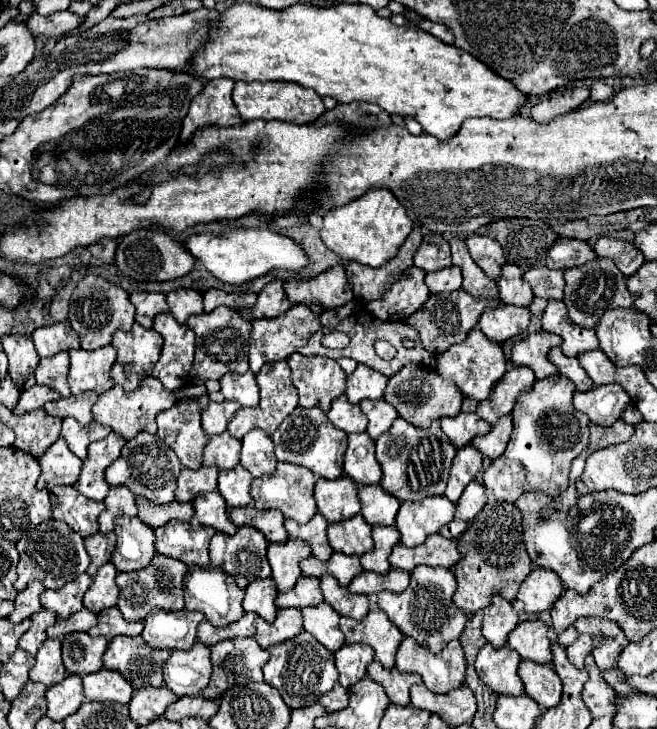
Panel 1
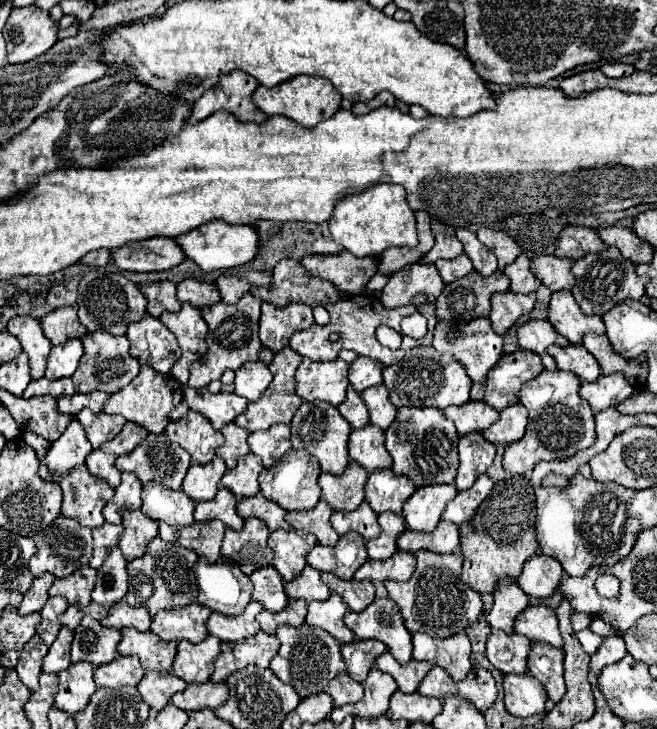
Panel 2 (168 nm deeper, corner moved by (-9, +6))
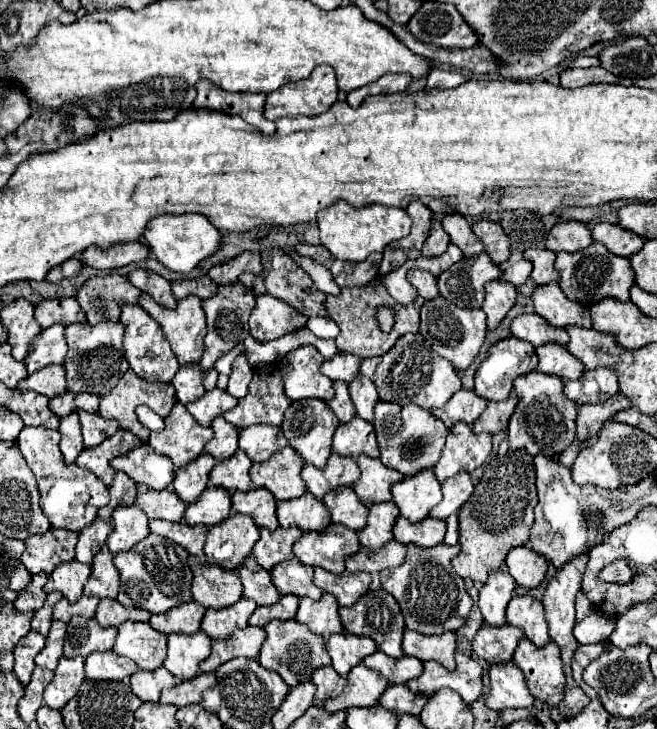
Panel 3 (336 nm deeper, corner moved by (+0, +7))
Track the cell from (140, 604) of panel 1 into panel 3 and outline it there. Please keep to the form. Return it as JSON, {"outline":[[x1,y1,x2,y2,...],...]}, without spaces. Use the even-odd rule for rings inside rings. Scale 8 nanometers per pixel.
{"outline":[[149,535,143,541,139,541,129,551,115,555,115,565,121,573,121,589,117,595,117,601,121,605,131,605,145,609,149,613,165,613,185,601,191,601,191,571,187,565,189,553,159,535]]}

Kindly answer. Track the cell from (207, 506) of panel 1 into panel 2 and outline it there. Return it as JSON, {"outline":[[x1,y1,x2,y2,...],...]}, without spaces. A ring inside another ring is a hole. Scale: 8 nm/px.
{"outline":[[220,486,220,490,218,490,218,494,216,494,214,500,200,502,196,506,194,518,196,518,196,522,220,520,220,522,224,522,226,528,242,530,244,520,236,514,236,502,238,502,238,498,234,494,230,494,230,490,226,490,224,486]]}

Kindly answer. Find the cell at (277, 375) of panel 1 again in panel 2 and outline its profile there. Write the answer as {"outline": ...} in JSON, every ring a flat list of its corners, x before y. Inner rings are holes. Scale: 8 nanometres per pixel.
{"outline":[[288,346,282,348,274,356,274,360,270,364,270,372,274,376,272,382,268,384,268,388,262,392,262,396,256,402,250,402,248,404,248,410,236,418,236,424,242,426,242,428,246,428,248,432,268,430,272,424,290,424,292,416,296,414,296,410,302,404,302,398,296,394,296,380,294,380,294,374,296,374,300,362,302,362,302,356,298,352,290,350]]}

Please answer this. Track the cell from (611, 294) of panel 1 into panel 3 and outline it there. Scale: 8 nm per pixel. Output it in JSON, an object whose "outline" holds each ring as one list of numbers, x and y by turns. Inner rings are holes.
{"outline":[[591,243,587,249,575,253,559,253,555,259,555,269,561,275,559,287,563,289,563,293,583,305,593,305,605,297,613,297,625,303,629,301,629,289,635,283,629,259,611,253,601,243]]}

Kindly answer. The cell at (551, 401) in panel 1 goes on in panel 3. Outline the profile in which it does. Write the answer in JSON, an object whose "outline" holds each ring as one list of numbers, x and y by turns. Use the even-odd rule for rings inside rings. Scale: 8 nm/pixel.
{"outline":[[531,371,529,375,517,377,513,389,519,397,519,403,507,427,509,451,525,449,531,457,545,455,555,459,577,437,577,405,563,395,563,381,557,375]]}

